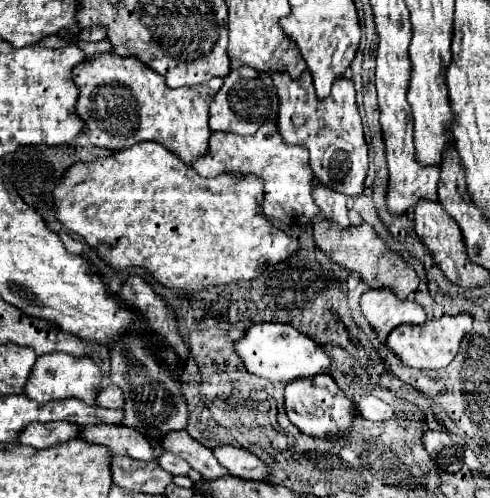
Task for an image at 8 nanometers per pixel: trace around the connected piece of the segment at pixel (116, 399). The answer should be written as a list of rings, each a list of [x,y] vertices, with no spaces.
[[[108,384],[104,392],[100,392],[100,406],[104,408],[124,408],[124,394],[118,386]]]

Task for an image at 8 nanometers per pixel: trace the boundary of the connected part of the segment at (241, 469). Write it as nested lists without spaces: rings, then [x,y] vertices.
[[[218,446],[218,448],[214,448],[214,456],[216,456],[216,460],[220,460],[220,464],[224,468],[228,468],[228,472],[232,476],[238,476],[242,480],[268,482],[268,474],[272,472],[272,468],[268,464],[264,464],[258,456],[254,456],[252,452],[248,452],[244,448]]]

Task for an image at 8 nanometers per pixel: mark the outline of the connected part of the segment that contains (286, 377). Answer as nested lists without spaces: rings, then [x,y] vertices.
[[[264,322],[264,324],[254,324],[248,328],[246,338],[234,344],[238,356],[242,358],[244,366],[248,372],[262,376],[272,382],[292,382],[298,378],[312,378],[316,374],[330,372],[334,358],[328,354],[328,350],[318,344],[314,338],[298,332],[292,324],[274,324],[274,322]]]

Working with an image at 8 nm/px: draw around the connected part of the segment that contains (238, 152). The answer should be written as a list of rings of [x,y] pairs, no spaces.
[[[266,122],[252,136],[240,136],[232,132],[212,132],[206,154],[194,158],[190,166],[204,178],[218,176],[220,172],[234,172],[234,174],[250,172],[266,180],[264,212],[268,220],[280,220],[290,226],[304,226],[318,214],[318,208],[310,196],[310,180],[314,178],[314,174],[308,164],[308,148],[298,144],[284,144],[284,138],[280,136],[280,130],[274,122]]]

